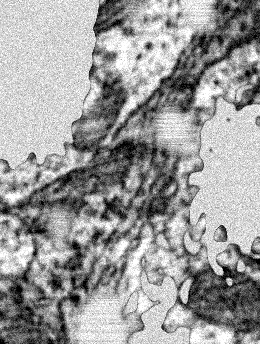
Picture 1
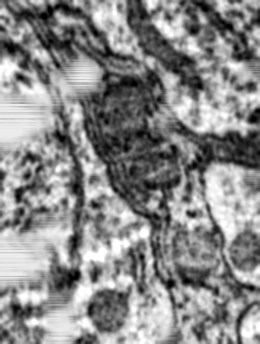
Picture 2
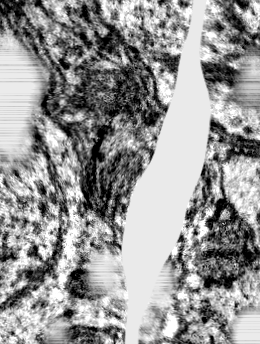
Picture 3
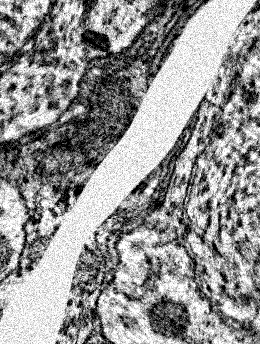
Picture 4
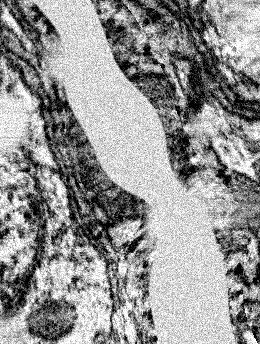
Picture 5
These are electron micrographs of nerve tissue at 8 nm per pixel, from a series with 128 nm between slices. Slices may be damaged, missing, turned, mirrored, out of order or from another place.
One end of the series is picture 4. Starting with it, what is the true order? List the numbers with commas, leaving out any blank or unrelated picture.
4, 2, 3, 5, 1

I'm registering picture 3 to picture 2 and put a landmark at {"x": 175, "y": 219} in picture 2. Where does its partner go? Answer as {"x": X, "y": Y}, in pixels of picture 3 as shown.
{"x": 194, "y": 229}

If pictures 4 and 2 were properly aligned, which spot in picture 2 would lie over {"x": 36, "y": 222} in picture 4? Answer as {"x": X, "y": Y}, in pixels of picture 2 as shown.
{"x": 208, "y": 226}

